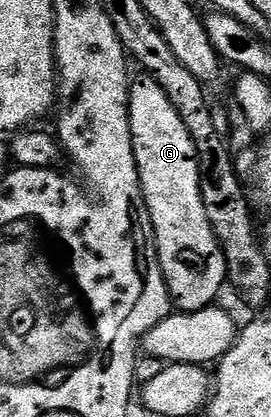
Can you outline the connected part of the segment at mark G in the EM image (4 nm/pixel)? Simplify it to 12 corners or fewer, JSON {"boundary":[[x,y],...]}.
{"boundary":[[156,81],[131,83],[140,193],[177,311],[217,301],[224,250],[195,142]]}

